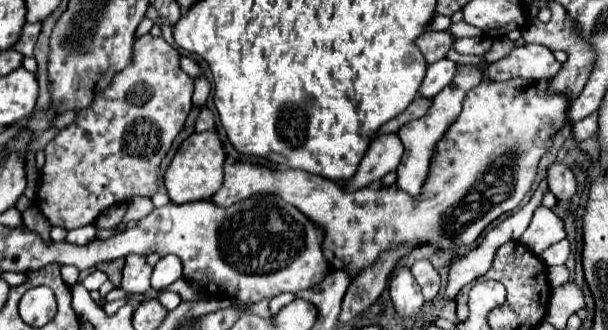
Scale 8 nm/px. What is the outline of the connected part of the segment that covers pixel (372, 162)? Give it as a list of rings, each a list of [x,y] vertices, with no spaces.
[[[397,133],[377,135],[371,141],[371,147],[361,161],[361,165],[355,173],[355,179],[345,183],[343,187],[347,191],[355,191],[359,187],[367,187],[369,183],[381,181],[381,177],[385,173],[397,169],[401,157],[403,157],[403,143],[399,141]]]

